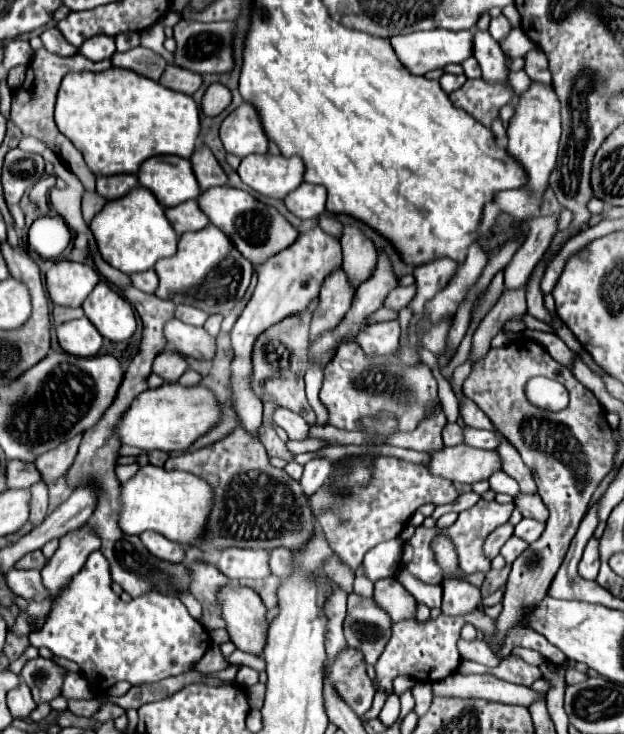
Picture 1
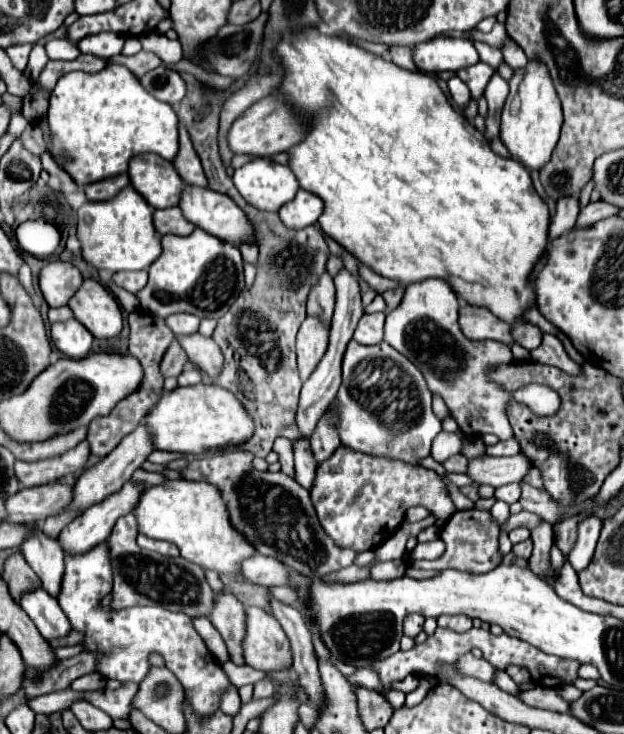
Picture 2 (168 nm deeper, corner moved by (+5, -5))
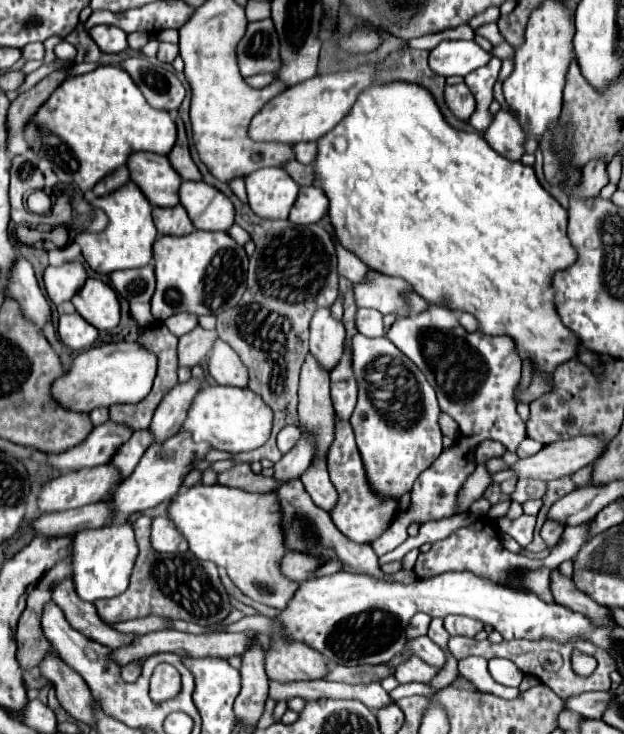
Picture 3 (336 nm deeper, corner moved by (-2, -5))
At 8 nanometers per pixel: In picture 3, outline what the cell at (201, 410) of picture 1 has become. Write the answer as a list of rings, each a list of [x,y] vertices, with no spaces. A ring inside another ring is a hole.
[[[205,385],[195,395],[181,429],[187,431],[195,443],[207,441],[213,449],[227,453],[241,453],[253,451],[269,439],[271,421],[273,421],[271,407],[267,407],[263,399],[253,391],[227,385]]]

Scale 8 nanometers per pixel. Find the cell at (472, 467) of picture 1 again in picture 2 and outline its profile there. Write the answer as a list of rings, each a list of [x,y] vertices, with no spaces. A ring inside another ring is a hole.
[[[512,455],[512,457],[478,457],[468,463],[468,475],[478,485],[508,485],[524,481],[528,471],[534,467],[534,463],[528,459],[528,455]]]

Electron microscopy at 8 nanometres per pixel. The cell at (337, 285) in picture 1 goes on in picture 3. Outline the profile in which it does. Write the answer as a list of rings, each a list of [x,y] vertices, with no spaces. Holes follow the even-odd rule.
[[[309,353],[301,367],[299,381],[299,421],[319,427],[319,451],[325,455],[331,441],[335,419],[331,415],[331,397],[329,397],[329,371]]]

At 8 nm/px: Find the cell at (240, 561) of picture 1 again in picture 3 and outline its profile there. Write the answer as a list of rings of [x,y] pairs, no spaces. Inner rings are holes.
[[[287,553],[283,555],[283,559],[279,561],[279,571],[283,577],[287,577],[289,581],[305,581],[309,577],[309,573],[317,567],[319,563],[311,563],[311,559],[307,559],[307,555],[295,555],[295,553]]]

